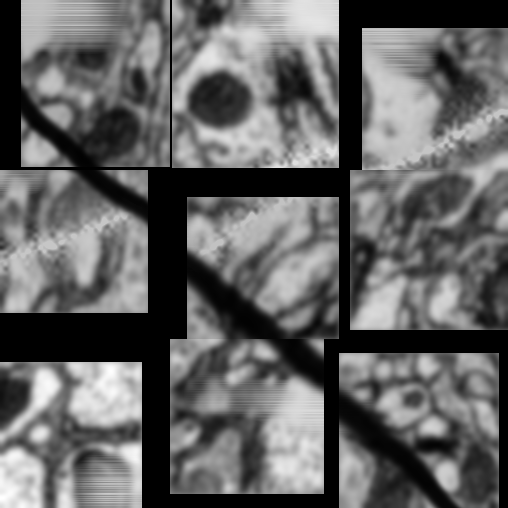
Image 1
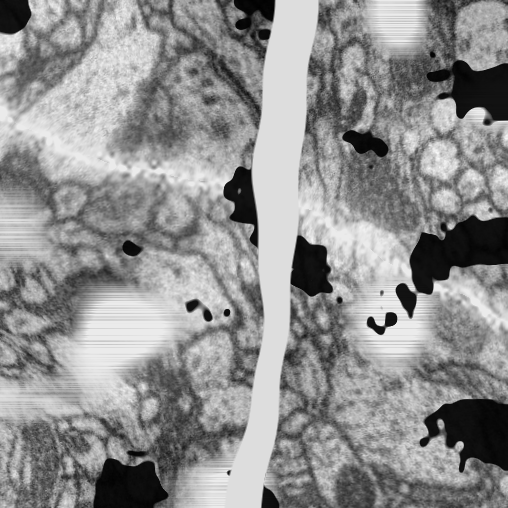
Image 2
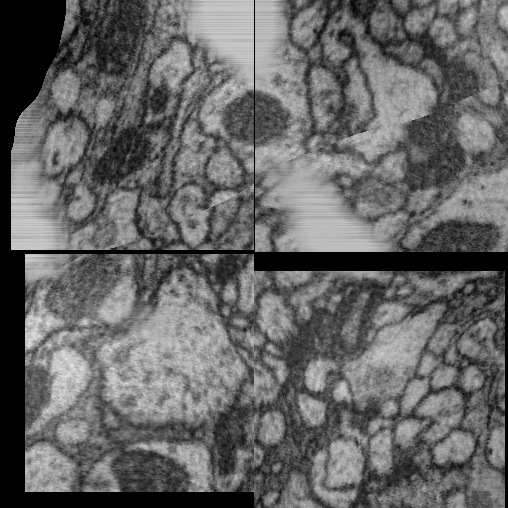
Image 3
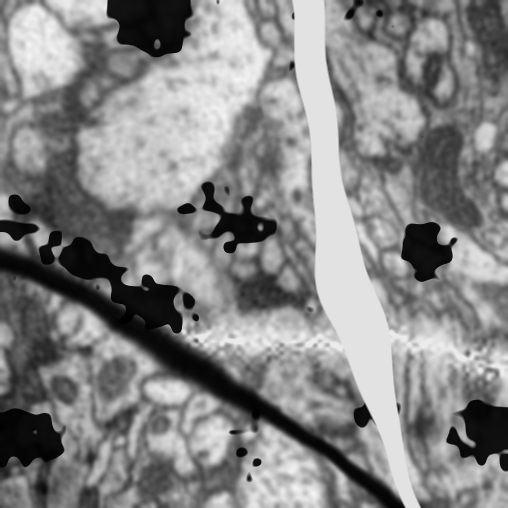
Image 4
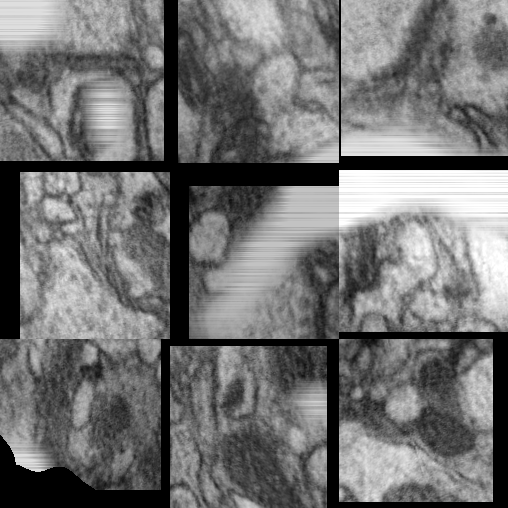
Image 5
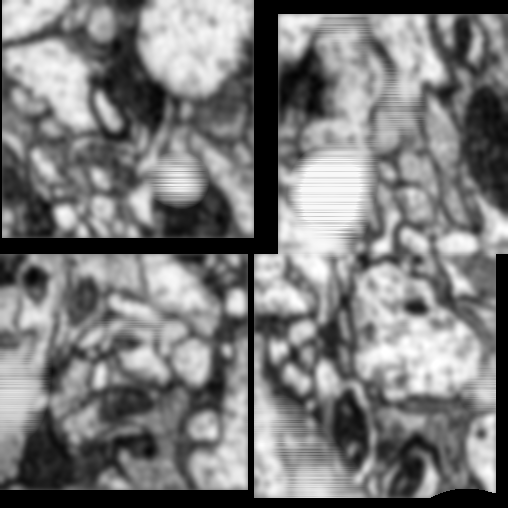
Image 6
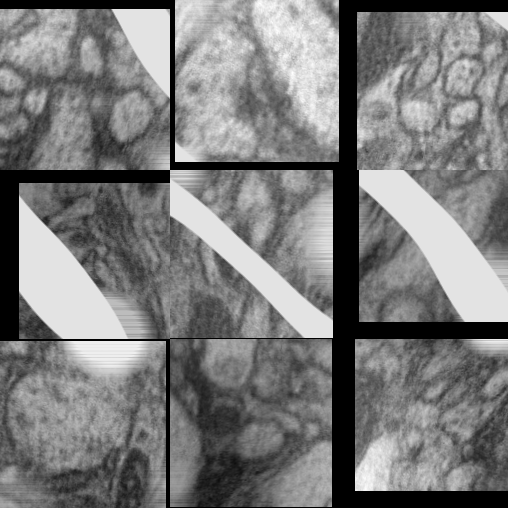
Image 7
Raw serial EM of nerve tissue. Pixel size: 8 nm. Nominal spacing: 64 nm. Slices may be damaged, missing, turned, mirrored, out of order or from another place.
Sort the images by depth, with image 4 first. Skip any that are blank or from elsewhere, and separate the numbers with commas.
4, 6, 7, 2, 5, 1, 3

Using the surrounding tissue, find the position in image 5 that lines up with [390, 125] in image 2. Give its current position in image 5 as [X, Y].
[274, 415]

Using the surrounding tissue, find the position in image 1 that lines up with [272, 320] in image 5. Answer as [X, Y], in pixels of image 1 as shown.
[296, 445]

